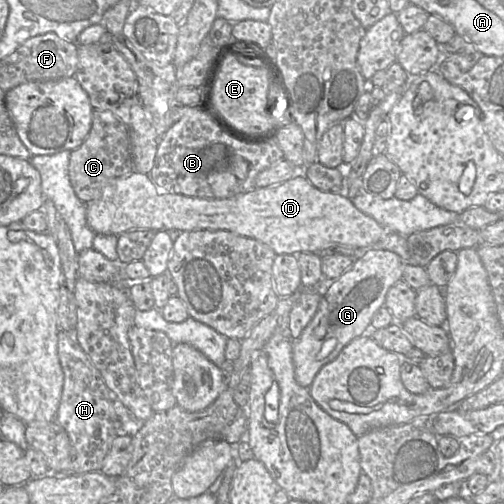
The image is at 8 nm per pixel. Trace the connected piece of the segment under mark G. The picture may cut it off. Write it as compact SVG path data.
M367 249L365 254L355 259L351 268L338 279L325 280L323 278L315 288L303 288L318 290L322 298L312 320L300 336L293 340L292 358L295 379L299 385L309 388L318 371L325 364L333 361L350 341L370 332L372 317L380 307L384 306L388 290L402 279L403 266L402 258L391 251Z

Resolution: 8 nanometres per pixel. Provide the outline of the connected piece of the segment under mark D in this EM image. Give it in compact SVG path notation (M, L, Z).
M136 171L108 184L99 198L86 204L86 220L95 234L116 235L138 230L199 231L225 230L259 240L277 255L316 253L332 244L353 248L374 245L388 229L358 210L339 192L325 192L314 187L303 173L276 185L255 187L225 199L206 199L157 189L148 174Z

